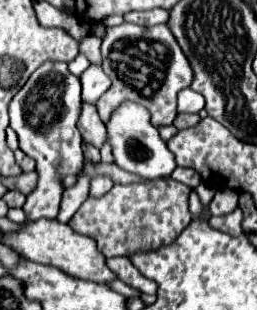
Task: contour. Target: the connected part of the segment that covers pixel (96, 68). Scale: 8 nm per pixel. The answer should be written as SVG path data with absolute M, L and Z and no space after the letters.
M91 64L79 78L83 86L83 100L91 104L95 104L97 98L111 86L111 80L105 76L99 64Z

